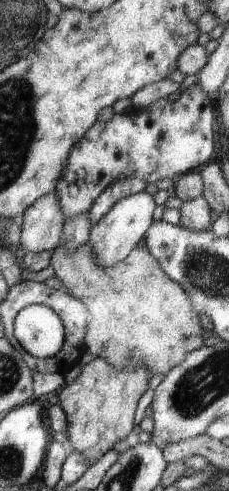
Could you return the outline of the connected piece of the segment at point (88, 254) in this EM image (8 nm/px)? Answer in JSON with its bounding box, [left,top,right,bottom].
[51,241,205,376]

